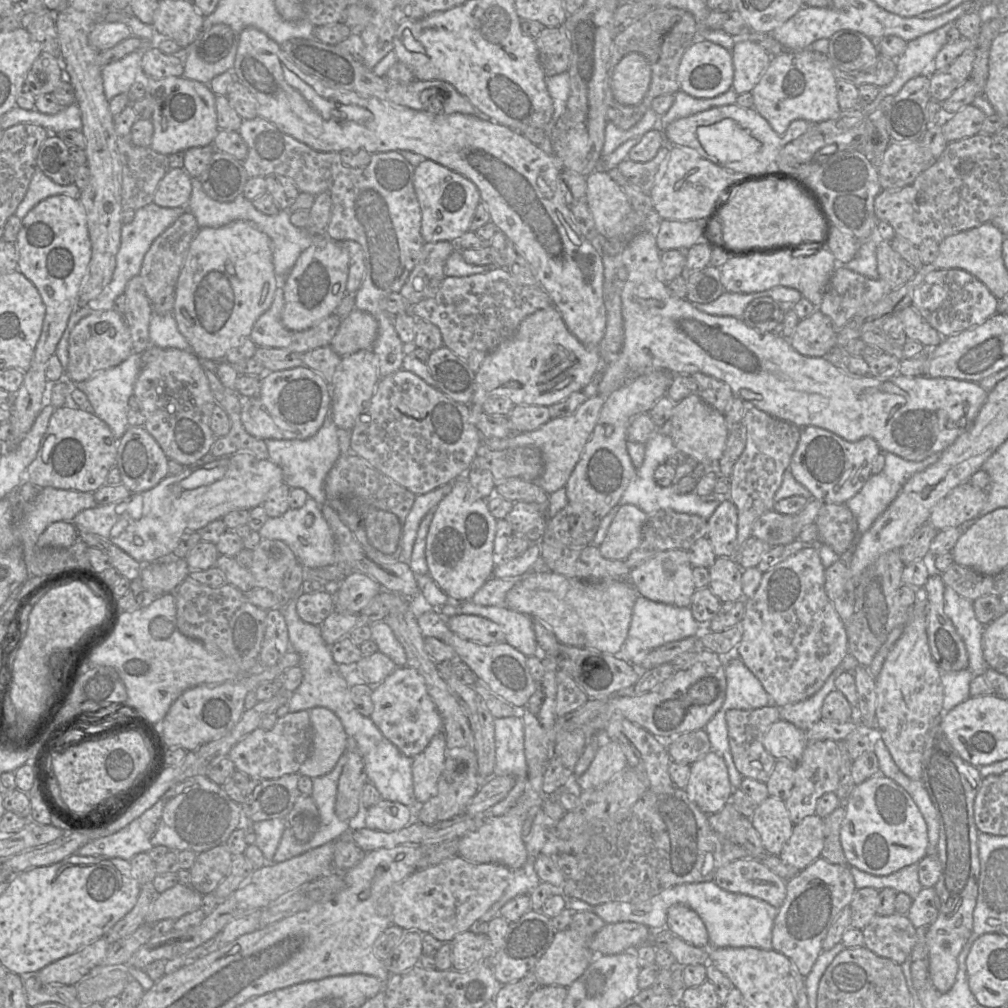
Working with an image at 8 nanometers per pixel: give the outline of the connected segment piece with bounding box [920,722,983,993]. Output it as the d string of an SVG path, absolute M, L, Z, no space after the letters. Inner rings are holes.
M941 722L931 729L931 738L927 742L920 779L937 812L939 823L939 841L937 856L941 863L941 875L934 886L939 898L939 914L925 929L926 943L929 951L929 972L933 987L939 992L949 991L955 983L958 972L958 956L971 935L973 912L978 896L978 880L980 876L980 859L978 849L979 830L974 818L974 802L983 777L977 767L964 761L951 747L946 739Z

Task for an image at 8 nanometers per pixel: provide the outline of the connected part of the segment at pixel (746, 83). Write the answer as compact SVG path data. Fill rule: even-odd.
M737 41L731 51L734 78L732 88L737 94L751 92L768 68L772 56L758 43Z

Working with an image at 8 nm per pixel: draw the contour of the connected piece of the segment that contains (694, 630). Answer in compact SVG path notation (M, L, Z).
M638 595L633 607L628 635L622 648L622 656L636 667L649 651L671 642L698 637L700 633L702 633L702 624L694 619L689 607L655 602Z

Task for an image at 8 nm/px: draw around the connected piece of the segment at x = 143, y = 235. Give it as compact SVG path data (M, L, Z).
M151 203L137 209L131 223L122 225L121 244L116 256L116 267L110 282L96 298L90 300L86 305L75 309L69 318L67 327L60 341L57 344L55 355L58 357L65 372L69 362L68 338L77 322L81 318L94 312L112 309L115 299L124 293L128 281L134 276L139 275L144 256L150 249L154 240L168 227L170 227L180 216L182 216L186 210L186 207L166 208Z

